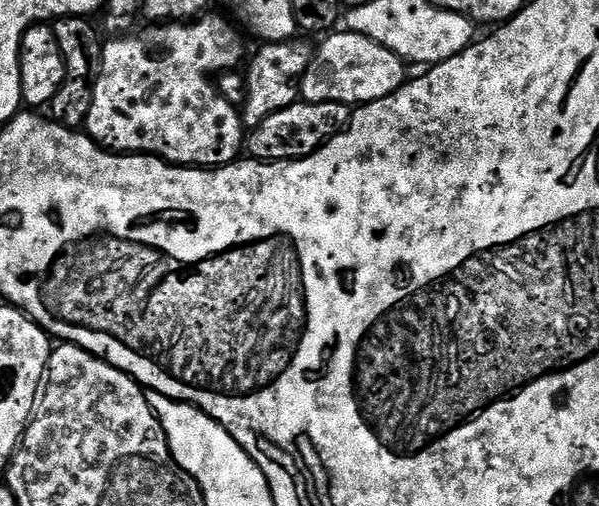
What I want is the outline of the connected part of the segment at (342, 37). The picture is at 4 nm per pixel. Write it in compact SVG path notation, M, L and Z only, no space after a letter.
M333 31L324 38L320 46L316 46L314 55L309 61L307 71L299 82L299 93L305 101L338 101L350 107L366 105L375 99L383 99L400 89L407 80L406 62L399 55L395 55L387 47L367 39L367 35L350 33L348 31Z

